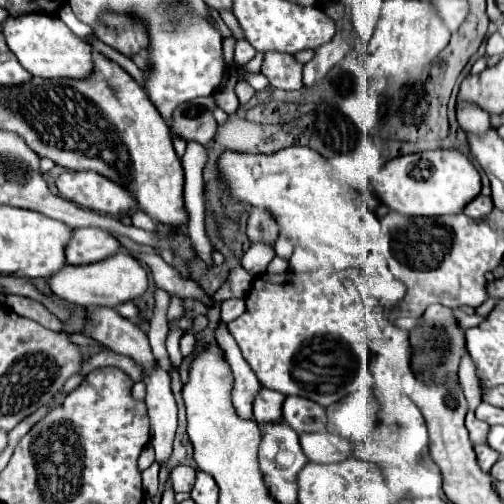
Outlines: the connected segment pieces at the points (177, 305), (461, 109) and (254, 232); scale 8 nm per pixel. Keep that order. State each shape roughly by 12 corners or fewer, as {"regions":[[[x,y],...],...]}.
{"regions":[[[172,295],[168,307],[168,321],[184,315],[182,299]],[[458,103],[458,123],[468,133],[486,133],[490,115]],[[254,209],[248,217],[250,243],[274,247],[278,225]]]}

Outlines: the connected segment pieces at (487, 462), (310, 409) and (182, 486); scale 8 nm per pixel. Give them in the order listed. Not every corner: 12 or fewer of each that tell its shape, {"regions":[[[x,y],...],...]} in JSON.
{"regions":[[[476,445],[478,463],[490,471],[500,459],[492,447]],[[286,397],[284,421],[298,435],[326,429],[326,409]],[[178,465],[170,473],[172,489],[192,491],[196,469]]]}

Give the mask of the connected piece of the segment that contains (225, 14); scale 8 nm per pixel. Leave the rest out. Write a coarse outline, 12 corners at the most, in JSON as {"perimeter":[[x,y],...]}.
{"perimeter":[[222,11],[220,17],[238,39],[246,39],[238,25],[238,19],[230,11]]}

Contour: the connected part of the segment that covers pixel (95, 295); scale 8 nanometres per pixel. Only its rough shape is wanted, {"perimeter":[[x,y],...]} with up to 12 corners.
{"perimeter":[[126,251],[94,265],[66,265],[52,293],[116,309],[148,289],[148,273]]}

